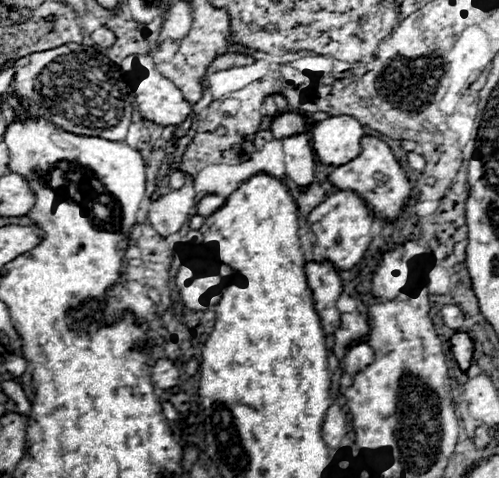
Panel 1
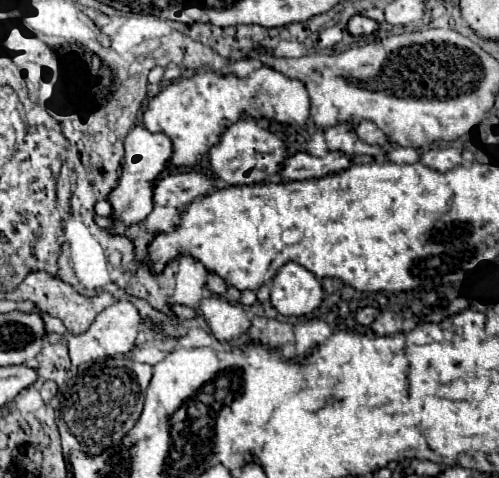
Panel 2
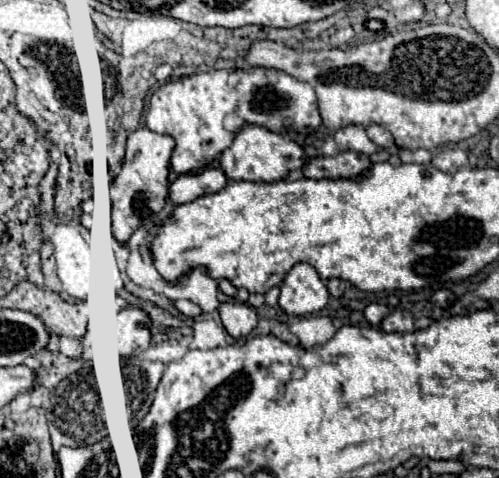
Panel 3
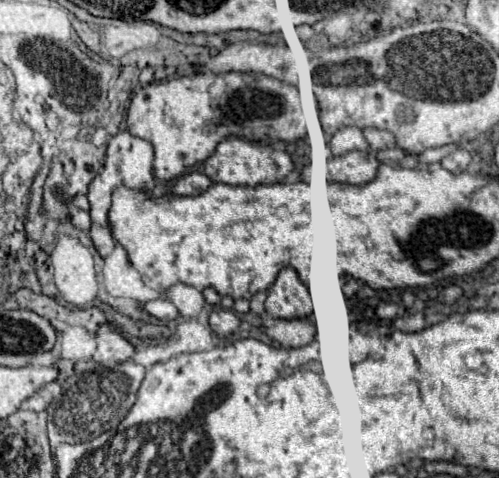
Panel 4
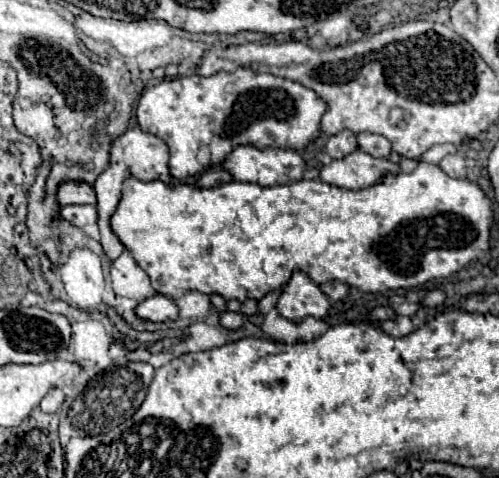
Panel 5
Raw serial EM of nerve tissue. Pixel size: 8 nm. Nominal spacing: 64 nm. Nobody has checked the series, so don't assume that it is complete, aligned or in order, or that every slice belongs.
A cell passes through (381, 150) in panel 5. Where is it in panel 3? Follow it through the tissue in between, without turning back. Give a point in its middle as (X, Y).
(381, 136)

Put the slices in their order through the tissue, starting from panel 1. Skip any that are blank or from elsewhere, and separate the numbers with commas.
1, 2, 3, 4, 5

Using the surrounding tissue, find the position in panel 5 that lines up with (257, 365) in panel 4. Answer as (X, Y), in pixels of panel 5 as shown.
(266, 363)

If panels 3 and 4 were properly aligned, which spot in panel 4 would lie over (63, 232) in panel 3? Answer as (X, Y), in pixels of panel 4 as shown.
(62, 233)

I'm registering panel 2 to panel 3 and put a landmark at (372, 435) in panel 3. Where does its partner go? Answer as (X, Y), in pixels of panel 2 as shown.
(361, 437)

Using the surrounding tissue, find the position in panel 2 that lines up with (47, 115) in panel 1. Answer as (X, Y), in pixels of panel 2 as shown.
(125, 441)

